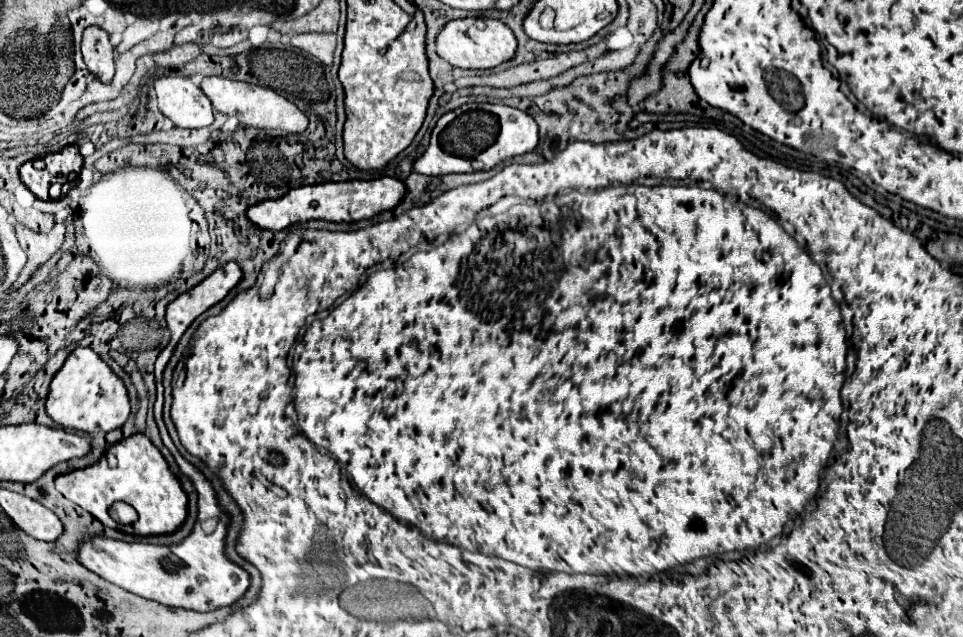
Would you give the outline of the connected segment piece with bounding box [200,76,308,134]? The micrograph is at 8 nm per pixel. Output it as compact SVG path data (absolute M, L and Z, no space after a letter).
M220 76L202 78L200 88L210 98L212 106L218 112L222 112L226 116L236 116L246 126L260 128L260 130L286 130L286 132L292 132L292 134L304 132L306 126L308 126L306 114L302 114L296 104L292 104L290 100L286 100L284 96L276 94L270 88L258 86L258 84L250 84L250 82L220 78Z

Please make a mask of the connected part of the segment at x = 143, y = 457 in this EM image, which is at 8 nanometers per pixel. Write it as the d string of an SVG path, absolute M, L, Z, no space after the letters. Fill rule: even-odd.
M134 434L130 438L124 438L110 446L114 456L118 458L118 466L110 468L106 464L106 456L102 456L96 464L72 470L64 476L56 478L58 492L78 504L82 510L90 512L96 520L100 520L104 526L134 534L134 536L162 536L176 532L188 514L188 494L182 490L180 480L172 474L168 462L160 454L160 450L152 444L152 440L144 434ZM124 500L126 504L134 506L138 512L138 522L134 524L118 524L110 518L108 508L116 502Z

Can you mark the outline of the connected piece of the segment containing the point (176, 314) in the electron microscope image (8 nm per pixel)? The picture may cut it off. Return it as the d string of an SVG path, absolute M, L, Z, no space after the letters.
M228 262L228 264L220 266L220 268L216 268L216 272L212 272L208 278L204 278L198 286L194 286L192 290L180 294L180 296L168 306L168 310L166 310L166 322L168 322L168 328L170 328L170 344L164 348L164 352L162 352L162 356L160 356L162 362L164 362L164 360L168 362L168 358L172 356L172 352L174 352L176 344L180 342L182 334L186 332L186 328L188 328L200 314L204 314L210 306L214 306L214 304L218 304L222 298L226 298L228 292L230 292L234 286L240 284L242 276L244 276L244 274L242 274L240 264L238 264L238 262Z

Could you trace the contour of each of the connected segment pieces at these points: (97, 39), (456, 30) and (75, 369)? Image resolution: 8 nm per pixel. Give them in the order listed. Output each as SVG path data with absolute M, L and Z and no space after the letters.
M88 26L84 30L82 38L82 56L88 66L88 70L102 80L104 84L110 84L114 78L114 58L112 58L112 46L108 40L108 34L100 30L98 26Z
M460 18L452 20L442 28L442 34L438 34L438 54L458 68L472 68L472 70L488 70L496 68L502 62L508 62L516 56L518 40L514 32L500 20L492 18Z
M76 348L50 384L46 412L62 428L82 430L86 434L96 434L98 430L112 432L130 416L130 398L122 378L92 348Z

